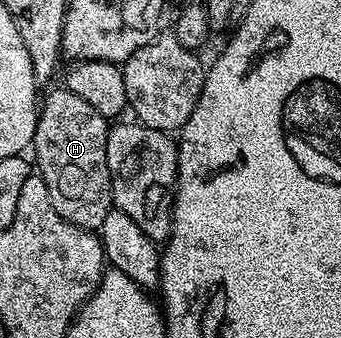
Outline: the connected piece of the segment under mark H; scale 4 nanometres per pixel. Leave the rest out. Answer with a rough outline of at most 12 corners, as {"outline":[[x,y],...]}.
{"outline":[[41,99],[32,143],[52,208],[95,232],[114,206],[107,118]]}

